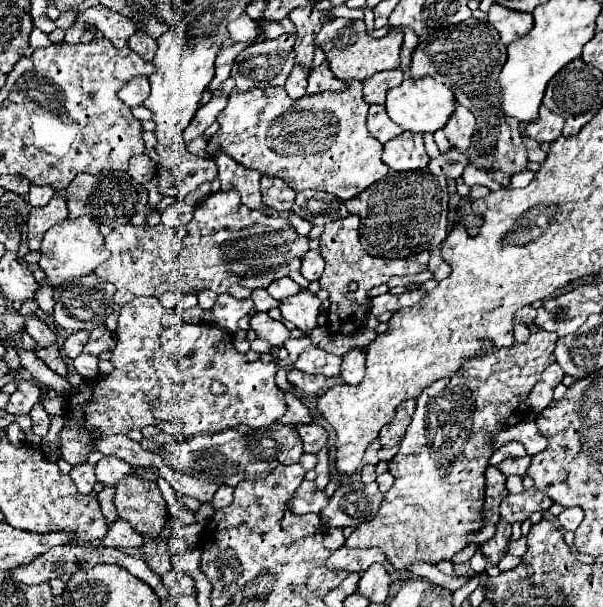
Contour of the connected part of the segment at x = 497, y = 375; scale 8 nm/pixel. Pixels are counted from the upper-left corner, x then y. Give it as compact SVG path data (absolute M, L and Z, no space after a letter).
M539 329L539 333L531 333L529 341L527 343L515 343L513 347L505 347L505 349L489 349L489 353L481 355L481 357L475 357L475 361L465 361L465 369L461 369L461 373L449 377L449 379L441 379L441 381L435 381L433 385L429 385L417 399L417 411L413 415L413 421L399 445L399 453L393 457L393 461L389 463L389 471L395 475L395 485L385 493L385 499L381 503L381 509L379 513L369 521L369 523L361 523L345 541L347 547L379 547L387 553L387 559L389 563L395 567L395 569L407 569L413 561L427 561L427 563L437 563L441 559L451 559L457 551L461 551L463 547L467 547L467 537L471 533L477 533L485 523L483 523L483 501L485 501L485 469L489 467L489 457L493 455L493 435L503 431L503 429L509 429L513 425L517 425L519 421L525 419L525 415L531 411L531 405L529 405L529 393L531 389L535 387L535 383L541 379L541 373L551 365L555 363L555 343L557 343L559 335L557 333L549 333L549 331L543 331Z

